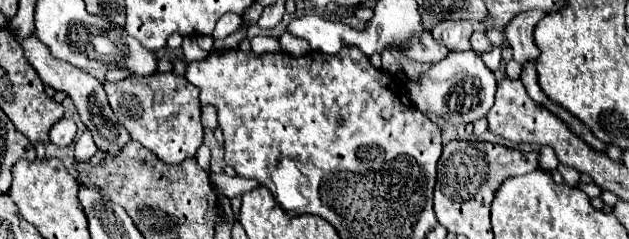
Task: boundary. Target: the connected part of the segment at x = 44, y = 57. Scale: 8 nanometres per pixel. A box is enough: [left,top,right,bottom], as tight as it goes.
[16,33,130,153]

